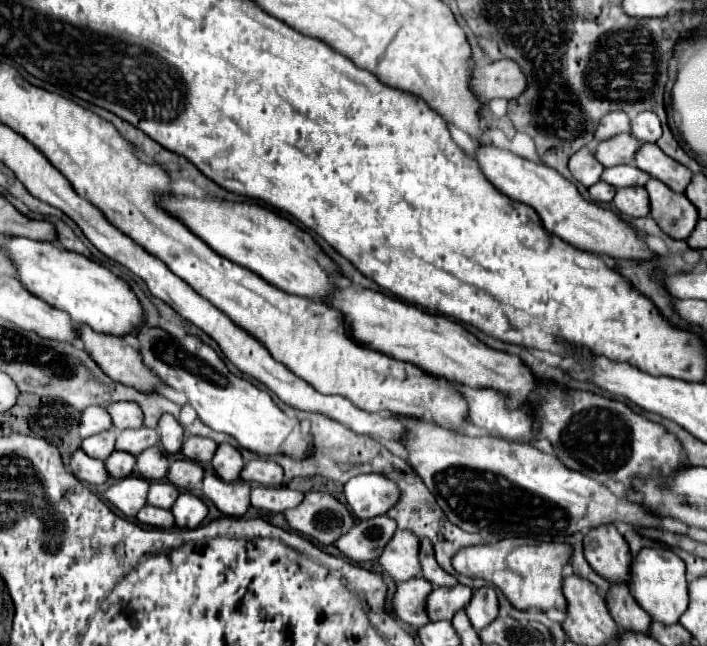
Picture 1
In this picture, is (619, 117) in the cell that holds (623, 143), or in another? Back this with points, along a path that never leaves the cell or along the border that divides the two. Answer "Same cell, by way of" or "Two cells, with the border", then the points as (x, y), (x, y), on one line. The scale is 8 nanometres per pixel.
Two cells, with the border (596, 142), (613, 138), (618, 134), (631, 133)

